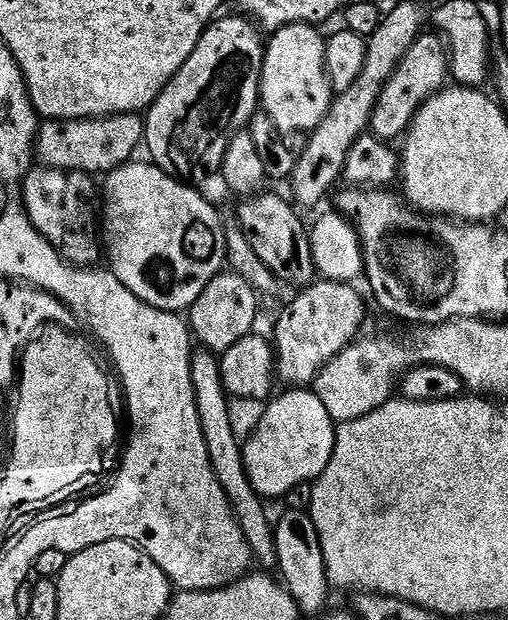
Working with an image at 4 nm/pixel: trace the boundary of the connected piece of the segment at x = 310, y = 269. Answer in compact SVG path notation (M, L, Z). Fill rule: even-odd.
M262 191L244 198L237 209L236 224L241 226L241 233L247 235L247 243L251 243L255 255L259 255L278 282L285 284L286 281L296 287L311 285L318 271L309 242L310 230L301 222L300 215L296 213L298 210L288 200L285 202L279 194L269 192Z

